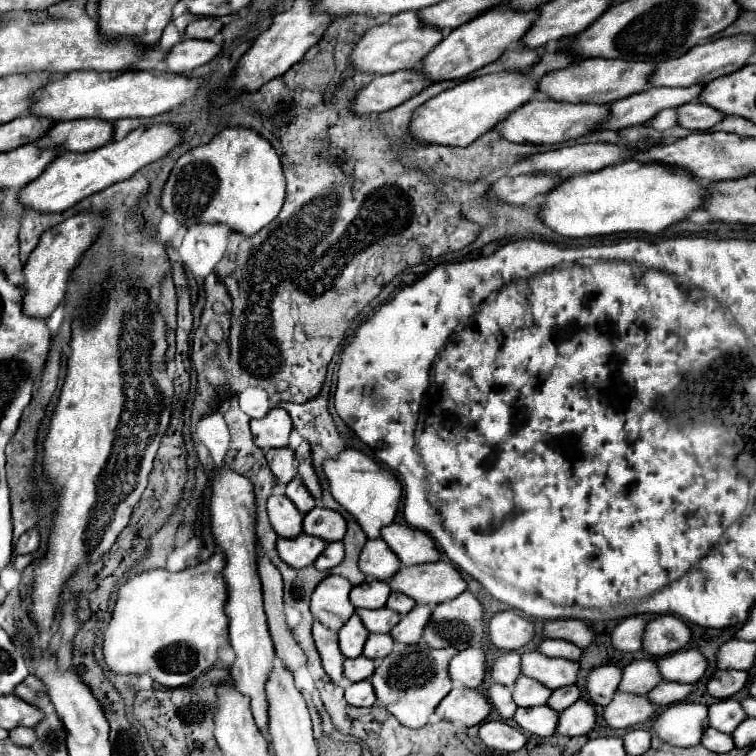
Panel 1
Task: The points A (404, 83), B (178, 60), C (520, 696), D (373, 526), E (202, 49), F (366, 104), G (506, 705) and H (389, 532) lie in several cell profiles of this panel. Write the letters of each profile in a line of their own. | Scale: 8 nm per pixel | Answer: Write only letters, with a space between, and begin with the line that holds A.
A F
B E
C
D
G
H

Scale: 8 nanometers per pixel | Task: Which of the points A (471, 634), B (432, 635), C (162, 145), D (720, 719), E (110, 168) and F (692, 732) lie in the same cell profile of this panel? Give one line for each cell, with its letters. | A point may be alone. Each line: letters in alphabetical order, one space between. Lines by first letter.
A B
C E
D
F

